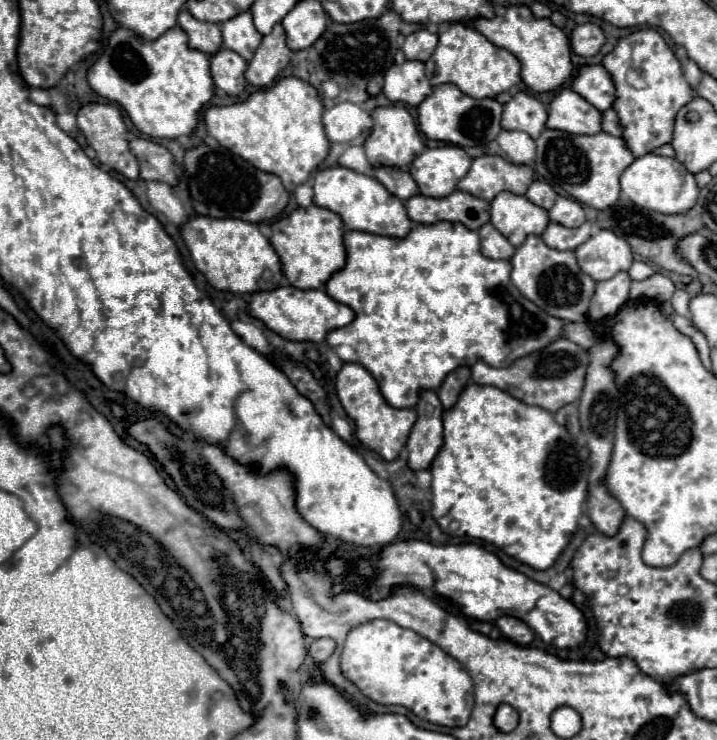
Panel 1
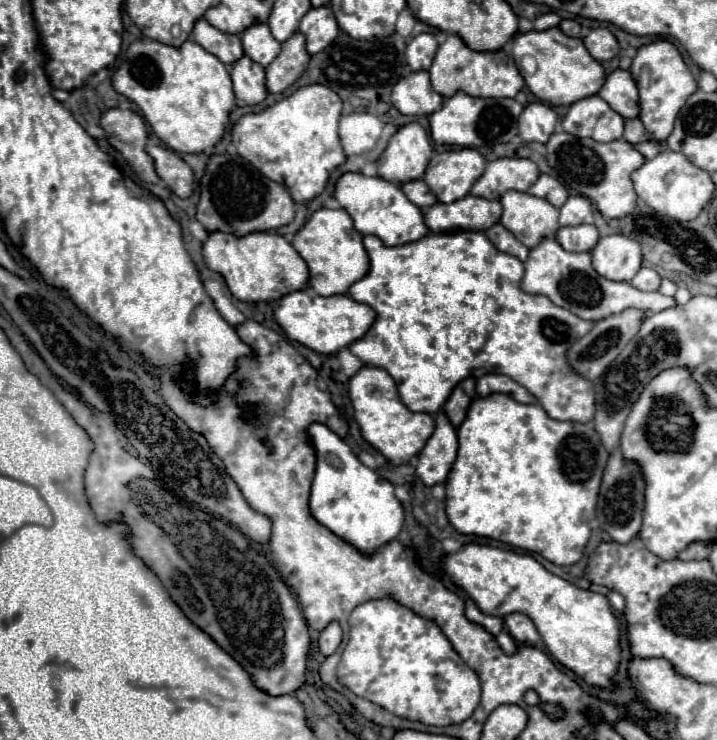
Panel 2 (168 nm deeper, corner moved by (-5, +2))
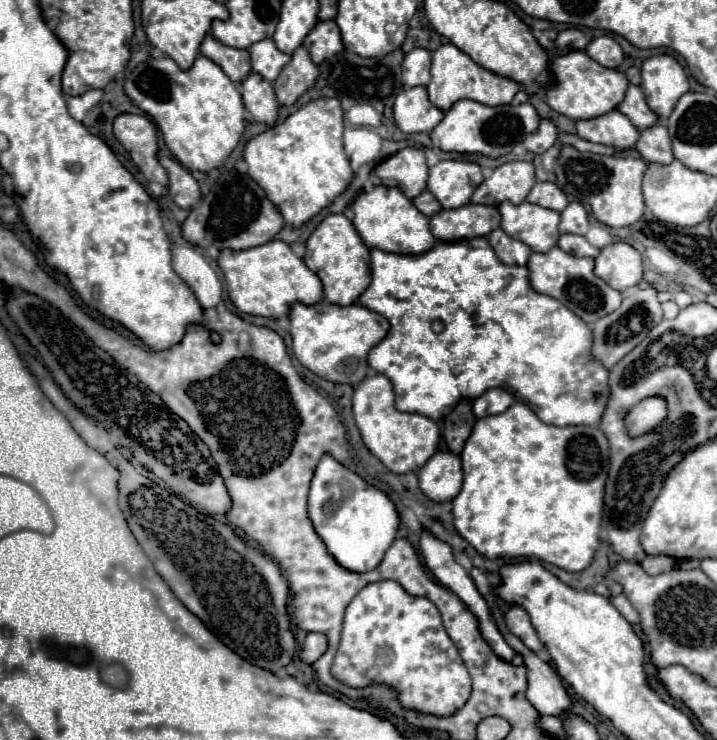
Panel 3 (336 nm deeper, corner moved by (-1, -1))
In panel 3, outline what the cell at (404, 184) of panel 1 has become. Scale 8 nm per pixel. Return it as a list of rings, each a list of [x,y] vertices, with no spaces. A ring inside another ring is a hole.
[[[428,190],[422,192],[418,198],[414,198],[412,202],[414,202],[414,206],[416,206],[424,216],[434,216],[436,212],[442,210],[442,206],[438,204],[438,200],[434,200],[434,196],[432,196]]]

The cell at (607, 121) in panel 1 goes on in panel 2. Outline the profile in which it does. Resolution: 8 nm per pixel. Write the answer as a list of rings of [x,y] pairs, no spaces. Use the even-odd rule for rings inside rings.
[[[626,119],[626,125],[624,125],[624,139],[632,145],[636,143],[642,143],[642,141],[648,141],[650,135],[648,131],[644,129],[642,121],[640,119]]]

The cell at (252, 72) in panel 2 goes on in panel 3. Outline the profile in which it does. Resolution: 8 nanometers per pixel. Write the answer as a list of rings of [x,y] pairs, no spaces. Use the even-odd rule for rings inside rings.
[[[252,72],[240,84],[240,90],[242,90],[244,106],[252,114],[252,118],[256,122],[272,126],[278,118],[278,108],[280,108],[274,94],[274,84],[270,80],[262,80],[262,76]]]

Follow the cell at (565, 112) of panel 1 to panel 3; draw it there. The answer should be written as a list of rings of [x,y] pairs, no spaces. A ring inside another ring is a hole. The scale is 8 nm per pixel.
[[[618,110],[592,120],[580,120],[576,122],[576,128],[580,138],[614,146],[616,150],[632,150],[640,136],[640,130],[630,122],[630,118]]]

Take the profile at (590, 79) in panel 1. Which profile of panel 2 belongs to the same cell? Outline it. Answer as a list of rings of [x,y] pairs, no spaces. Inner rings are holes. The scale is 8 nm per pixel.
[[[616,69],[610,75],[606,75],[606,81],[598,95],[624,119],[638,117],[640,113],[636,83],[624,69]]]

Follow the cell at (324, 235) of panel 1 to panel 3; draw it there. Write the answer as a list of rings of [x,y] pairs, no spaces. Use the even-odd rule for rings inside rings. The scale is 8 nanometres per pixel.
[[[330,214],[320,222],[306,242],[306,266],[316,272],[324,284],[324,298],[330,304],[356,304],[370,284],[370,250],[358,236],[356,228],[344,214]]]

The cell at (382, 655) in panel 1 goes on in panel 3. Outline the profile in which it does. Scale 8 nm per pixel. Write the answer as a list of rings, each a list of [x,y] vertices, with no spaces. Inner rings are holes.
[[[394,580],[368,584],[348,604],[332,676],[354,688],[372,682],[390,684],[398,690],[404,708],[436,716],[454,714],[466,704],[472,690],[470,674],[444,630],[438,608],[426,598],[408,596]]]

